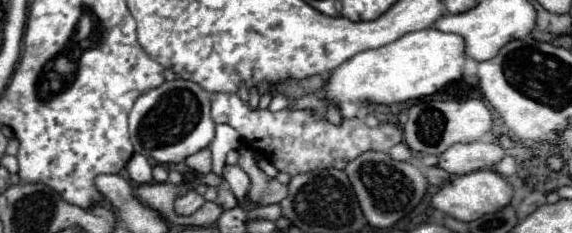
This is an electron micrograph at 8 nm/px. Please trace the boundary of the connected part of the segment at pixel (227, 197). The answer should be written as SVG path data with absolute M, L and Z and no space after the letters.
M220 187L220 189L218 189L218 199L216 199L216 203L218 203L222 209L234 209L234 207L238 205L236 197L234 197L232 191L226 189L226 187Z

